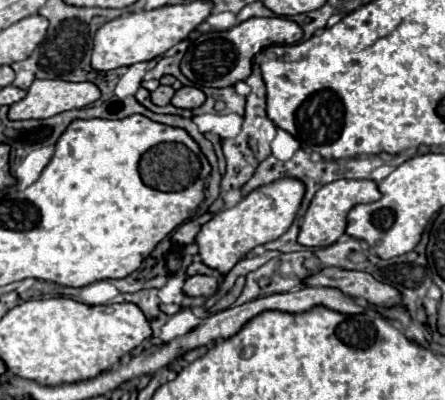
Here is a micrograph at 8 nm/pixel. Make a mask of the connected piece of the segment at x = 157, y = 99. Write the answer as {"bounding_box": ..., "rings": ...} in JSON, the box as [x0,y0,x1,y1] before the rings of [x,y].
{"bounding_box":[152,86,174,106],"rings":[[[158,86],[158,88],[152,92],[152,102],[154,102],[156,106],[166,106],[166,104],[170,104],[172,96],[174,96],[174,88],[172,88],[172,86]]]}

